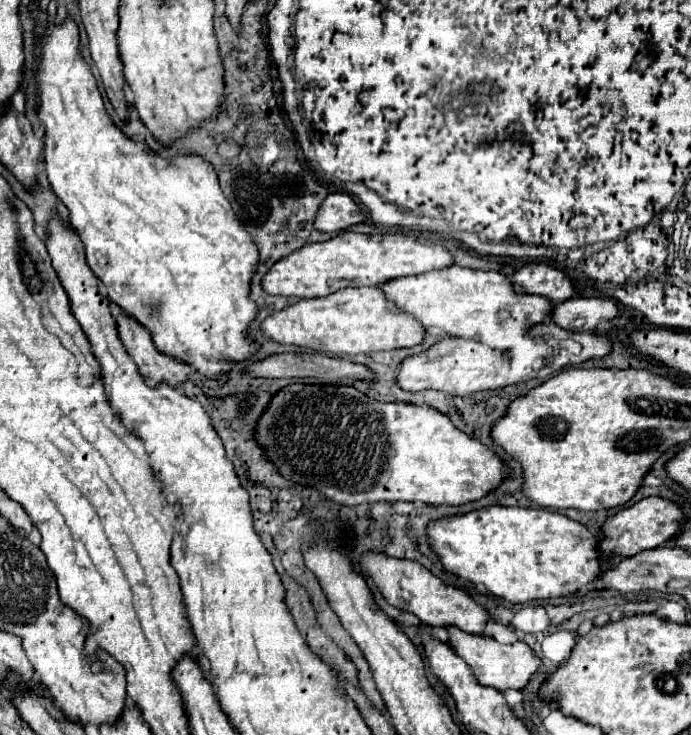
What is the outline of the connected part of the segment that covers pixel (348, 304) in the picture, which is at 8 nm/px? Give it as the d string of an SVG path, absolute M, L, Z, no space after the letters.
M343 288L325 298L299 300L297 304L269 316L261 328L279 344L303 346L333 356L413 348L421 344L425 336L423 324L387 300L381 288Z

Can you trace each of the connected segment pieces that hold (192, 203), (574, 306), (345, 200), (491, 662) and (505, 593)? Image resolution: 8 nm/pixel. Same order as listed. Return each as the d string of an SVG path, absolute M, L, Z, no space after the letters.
M63 20L61 26L47 26L43 40L43 54L37 66L37 86L39 86L39 120L45 124L45 170L47 170L47 180L53 188L53 192L59 196L59 200L69 208L71 212L71 226L79 232L81 242L85 244L85 252L87 252L87 264L93 270L93 274L103 282L103 286L107 288L107 296L111 302L115 302L123 312L119 312L117 316L117 328L119 328L119 336L127 348L127 352L131 354L131 358L135 360L141 376L145 378L145 382L149 384L149 388L157 388L157 384L169 384L169 386L179 386L183 384L189 374L195 372L195 368L205 374L207 378L215 378L219 380L219 384L225 384L229 378L229 372L233 366L219 366L225 362L243 362L247 358L251 358L257 350L259 344L253 342L245 332L249 328L249 324L255 320L257 316L257 304L253 304L253 300L249 298L249 286L251 286L251 278L257 270L257 262L259 262L259 252L257 246L253 244L251 236L247 230L241 228L229 200L225 198L225 194L219 188L217 182L217 174L213 170L213 166L209 162L205 162L201 156L177 156L175 160L165 160L159 154L153 154L151 150L147 150L147 146L143 142L133 142L129 140L111 120L109 114L103 106L97 82L91 74L91 68L85 64L85 60L79 54L79 30L77 24L73 20Z
M571 298L557 304L551 320L565 330L595 330L601 320L613 320L619 308L613 298Z
M333 192L325 198L317 212L315 228L321 232L345 232L353 224L365 222L365 214L359 204L345 192Z
M447 628L447 630L451 634L453 650L471 666L481 686L491 686L491 688L497 688L499 692L523 690L529 684L531 676L543 666L543 662L523 642L515 642L507 646L507 644L499 644L495 638L489 638L489 636L473 636L473 634L461 632L459 628Z
M489 506L435 520L429 524L427 534L447 572L483 586L489 594L511 604L577 594L605 572L599 556L601 536L545 508Z

